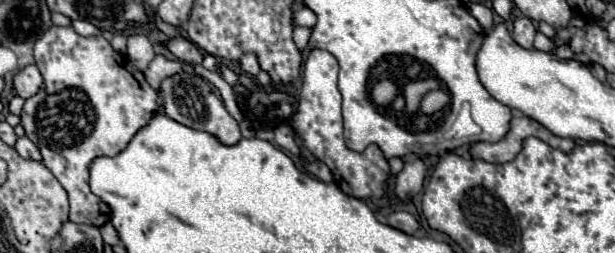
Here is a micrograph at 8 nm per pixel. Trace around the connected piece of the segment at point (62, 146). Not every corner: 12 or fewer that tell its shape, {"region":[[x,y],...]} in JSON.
{"region":[[49,27],[43,85],[19,115],[65,187],[69,219],[109,209],[87,165],[115,157],[159,109],[105,37]]}

